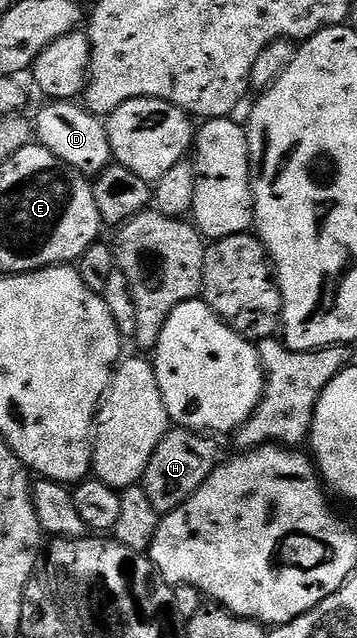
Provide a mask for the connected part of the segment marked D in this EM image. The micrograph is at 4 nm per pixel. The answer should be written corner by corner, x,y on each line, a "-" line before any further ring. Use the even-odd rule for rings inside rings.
47,102
33,123
38,143
48,148
61,162
76,168
82,176
94,178
111,167
113,157
109,146
107,125
100,117
75,102
-
79,107
79,108
78,108

